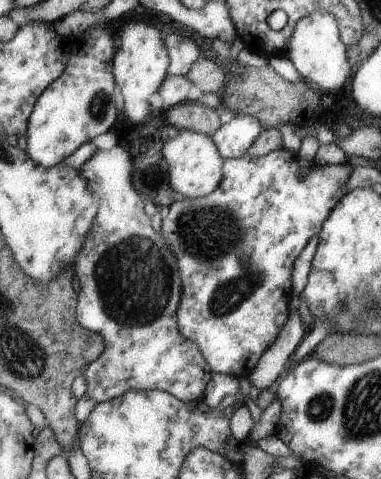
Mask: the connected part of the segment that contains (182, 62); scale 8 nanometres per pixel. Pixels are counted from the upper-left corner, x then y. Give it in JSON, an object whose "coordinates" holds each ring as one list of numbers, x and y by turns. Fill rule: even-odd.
{"coordinates":[[181,33,167,34,165,41,169,48,169,57,172,58,169,75,186,76,192,65,201,58,197,42]]}

